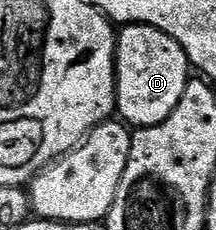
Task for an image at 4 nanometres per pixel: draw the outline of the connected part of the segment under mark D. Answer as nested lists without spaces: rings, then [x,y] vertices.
[[[125,24],[117,35],[116,113],[130,127],[157,126],[179,104],[191,77],[189,57],[174,38],[153,26]]]

